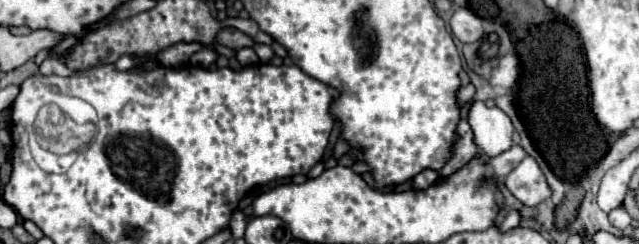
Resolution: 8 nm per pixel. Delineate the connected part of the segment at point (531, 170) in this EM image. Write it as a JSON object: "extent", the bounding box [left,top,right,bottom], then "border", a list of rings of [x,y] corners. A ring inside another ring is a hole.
{"extent":[505,157,551,205],"border":[[[525,157],[507,177],[505,187],[525,205],[539,205],[551,197],[551,189],[533,157]]]}

